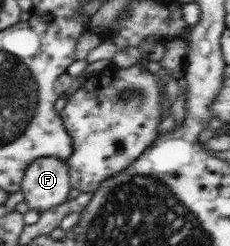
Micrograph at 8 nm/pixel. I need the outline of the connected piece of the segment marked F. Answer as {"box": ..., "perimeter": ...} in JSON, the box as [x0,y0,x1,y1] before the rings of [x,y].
{"box":[21,157,71,213],"perimeter":[[[55,157],[36,159],[22,177],[21,191],[27,211],[44,213],[68,201],[71,185],[69,167]]]}

